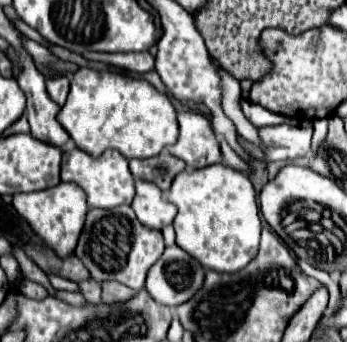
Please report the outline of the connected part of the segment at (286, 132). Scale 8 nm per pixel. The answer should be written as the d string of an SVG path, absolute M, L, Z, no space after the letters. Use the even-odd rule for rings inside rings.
M278 124L278 126L262 126L260 138L266 146L266 160L294 160L310 154L310 138L312 126L294 126L294 124Z

